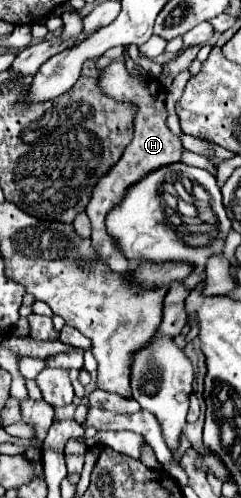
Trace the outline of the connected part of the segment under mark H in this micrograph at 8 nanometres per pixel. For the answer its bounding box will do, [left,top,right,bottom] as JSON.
[87,61,183,273]

